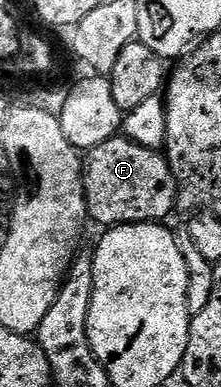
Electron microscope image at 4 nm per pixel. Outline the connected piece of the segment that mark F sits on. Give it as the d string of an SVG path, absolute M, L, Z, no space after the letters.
M118 136L103 140L83 158L85 209L101 228L126 226L132 222L160 222L179 206L179 187L169 159L160 150L135 144L130 138Z

